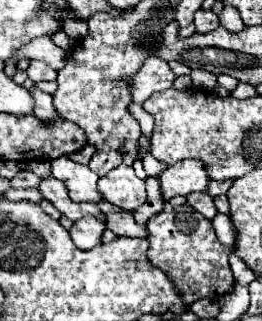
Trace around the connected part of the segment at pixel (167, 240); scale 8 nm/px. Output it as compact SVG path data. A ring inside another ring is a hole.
M189 204L177 206L171 212L161 212L153 216L147 224L149 232L149 250L147 256L153 266L163 270L175 284L175 288L185 294L189 286L197 284L199 292L193 298L211 298L217 300L229 288L233 288L235 280L229 268L229 254L233 252L231 246L225 246L217 240L217 234L211 226L211 220L195 212Z

